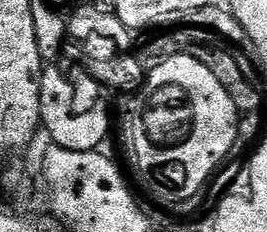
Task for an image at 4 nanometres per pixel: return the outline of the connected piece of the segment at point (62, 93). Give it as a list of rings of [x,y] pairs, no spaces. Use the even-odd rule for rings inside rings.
[[[54,62],[47,63],[42,69],[42,85],[40,86],[40,114],[42,115],[41,127],[44,132],[47,132],[51,136],[53,143],[59,148],[67,148],[68,150],[76,150],[77,152],[93,152],[95,150],[101,149],[102,143],[106,140],[106,135],[110,132],[110,108],[106,105],[107,93],[104,91],[101,84],[90,75],[89,71],[82,70],[82,72],[77,72],[76,69],[70,68],[65,72],[62,68],[57,68],[59,65]]]

